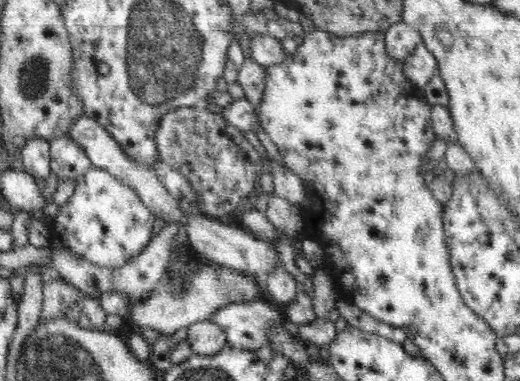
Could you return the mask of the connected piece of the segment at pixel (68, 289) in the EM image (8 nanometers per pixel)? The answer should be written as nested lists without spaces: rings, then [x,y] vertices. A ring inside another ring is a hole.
[[[47,278],[43,287],[43,308],[40,324],[48,323],[56,317],[66,316],[78,327],[92,330],[106,330],[107,313],[99,301],[86,297],[75,285],[64,279],[51,280]]]

